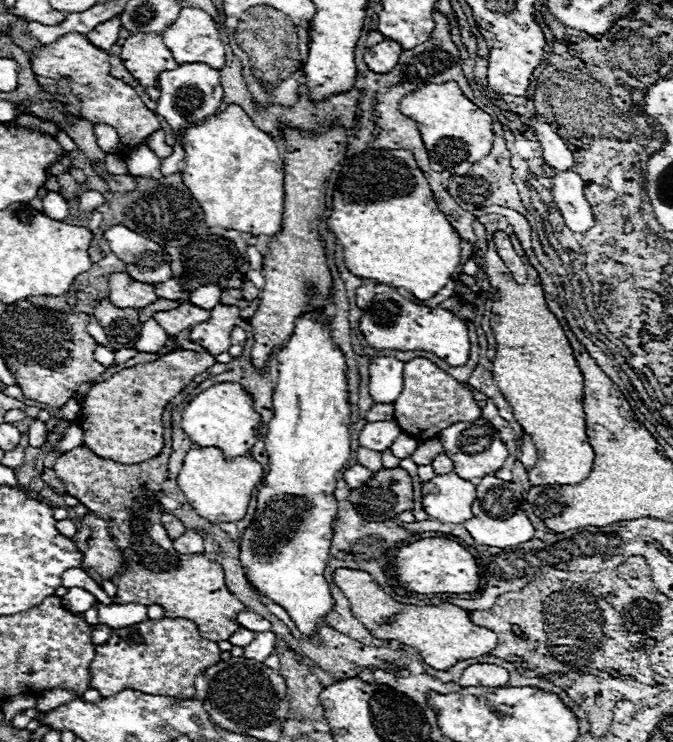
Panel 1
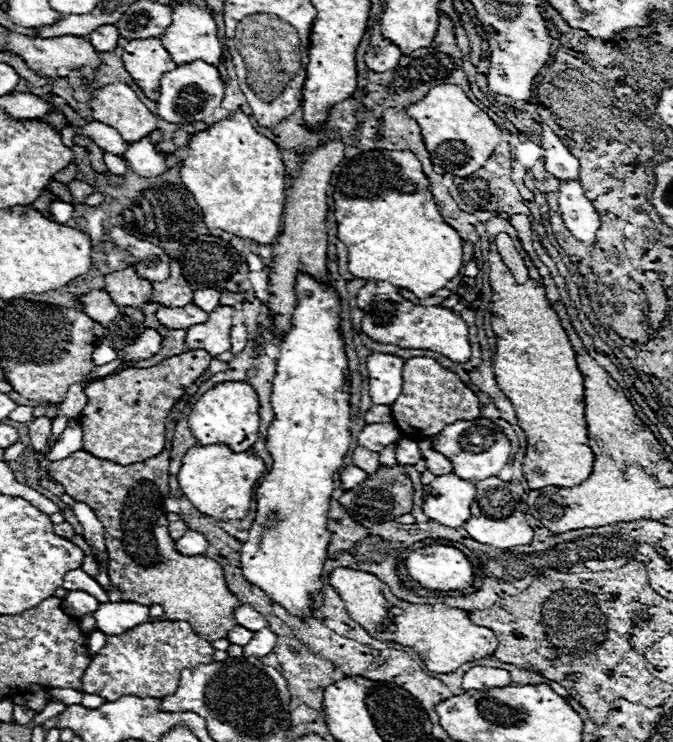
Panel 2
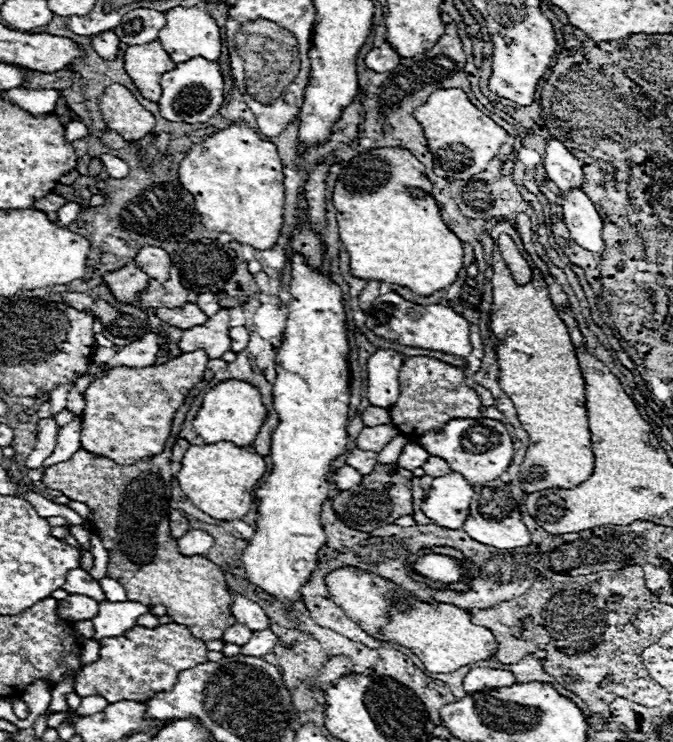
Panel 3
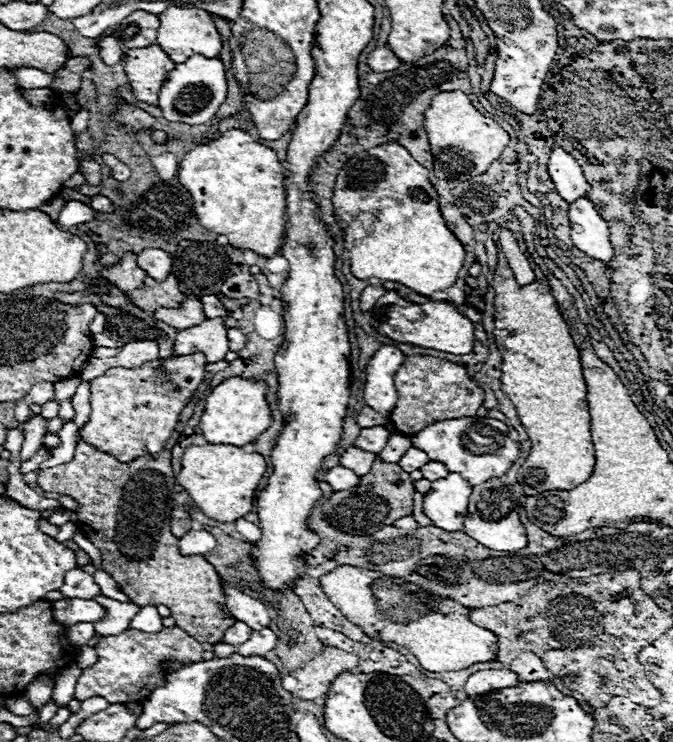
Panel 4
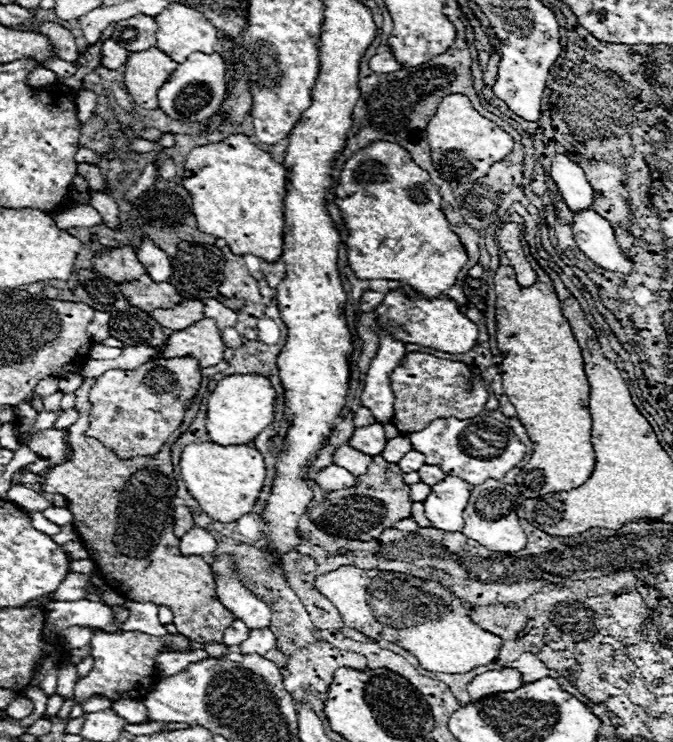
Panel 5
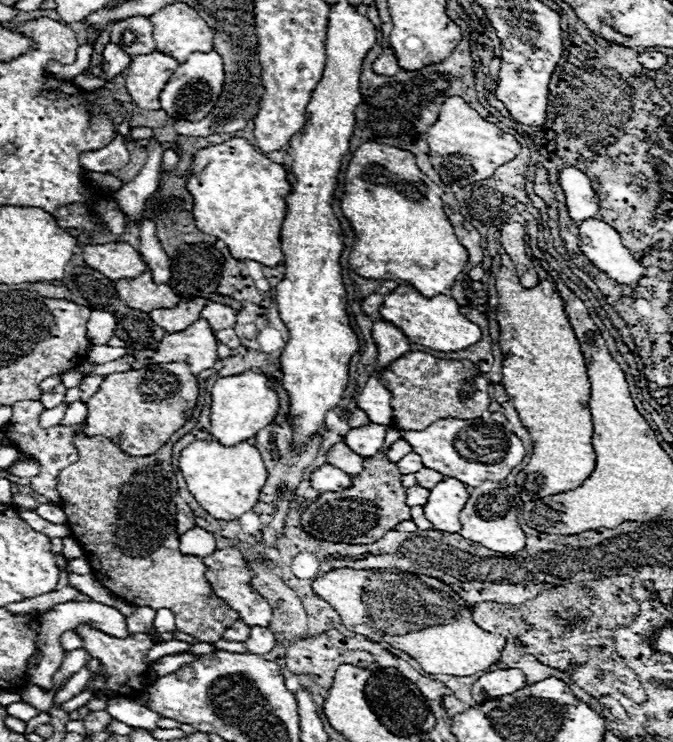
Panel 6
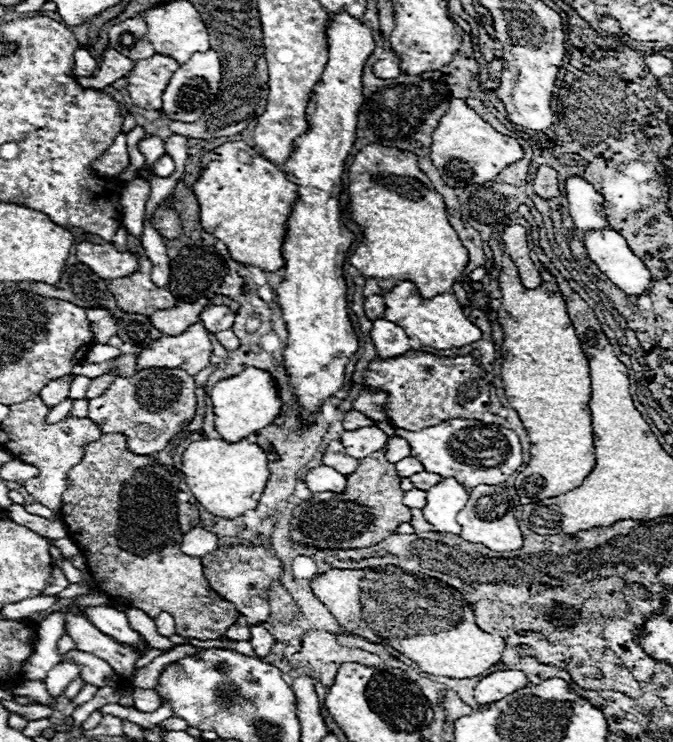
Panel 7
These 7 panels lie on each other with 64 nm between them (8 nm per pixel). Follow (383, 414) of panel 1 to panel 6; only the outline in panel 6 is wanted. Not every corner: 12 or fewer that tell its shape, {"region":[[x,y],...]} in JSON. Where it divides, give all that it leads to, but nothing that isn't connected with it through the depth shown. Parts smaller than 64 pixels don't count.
{"region":[[362,410],[348,414],[350,428],[368,426],[370,418]]}

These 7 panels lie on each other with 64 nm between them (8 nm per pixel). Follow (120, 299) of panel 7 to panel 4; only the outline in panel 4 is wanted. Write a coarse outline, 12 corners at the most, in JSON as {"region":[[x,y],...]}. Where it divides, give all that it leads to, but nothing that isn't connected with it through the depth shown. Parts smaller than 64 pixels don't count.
{"region":[[174,276],[164,282],[144,278],[126,294],[144,312],[176,308],[186,298]]}

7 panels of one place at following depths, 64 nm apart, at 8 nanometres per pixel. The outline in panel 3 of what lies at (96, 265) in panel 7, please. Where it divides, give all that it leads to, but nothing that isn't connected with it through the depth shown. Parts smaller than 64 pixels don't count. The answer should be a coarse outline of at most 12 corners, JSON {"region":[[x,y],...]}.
{"region":[[130,260],[106,272],[116,298],[136,304],[148,276]]}

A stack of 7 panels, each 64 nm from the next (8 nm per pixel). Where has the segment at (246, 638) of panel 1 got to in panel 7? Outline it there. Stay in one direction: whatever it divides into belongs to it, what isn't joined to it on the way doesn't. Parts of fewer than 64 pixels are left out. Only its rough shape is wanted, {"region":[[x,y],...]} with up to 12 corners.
{"region":[[244,616],[226,630],[230,640],[248,640],[250,624]]}

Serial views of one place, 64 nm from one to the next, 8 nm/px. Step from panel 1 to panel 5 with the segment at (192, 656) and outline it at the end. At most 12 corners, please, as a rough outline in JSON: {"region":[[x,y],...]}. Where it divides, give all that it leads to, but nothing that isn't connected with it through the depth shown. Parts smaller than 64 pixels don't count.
{"region":[[94,630],[96,670],[74,700],[142,700],[158,682],[162,646],[190,650],[186,636]]}

